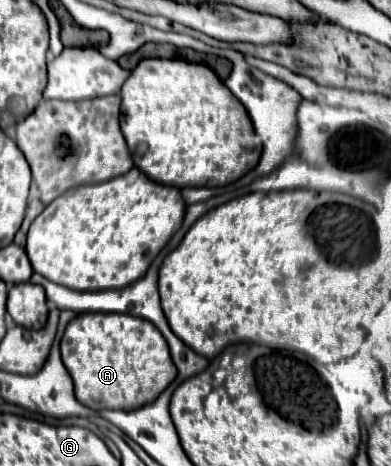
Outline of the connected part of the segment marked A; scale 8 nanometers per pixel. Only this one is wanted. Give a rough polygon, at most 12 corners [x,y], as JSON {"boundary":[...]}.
{"boundary":[[79,313],[61,357],[95,411],[151,403],[177,375],[141,317]]}

